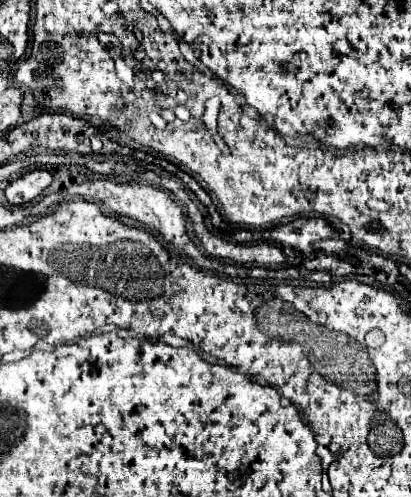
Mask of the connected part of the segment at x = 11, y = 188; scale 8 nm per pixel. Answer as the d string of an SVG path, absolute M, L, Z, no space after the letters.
M32 171L22 179L14 181L6 189L6 199L12 205L24 205L34 201L48 185L52 183L52 175L48 171Z

